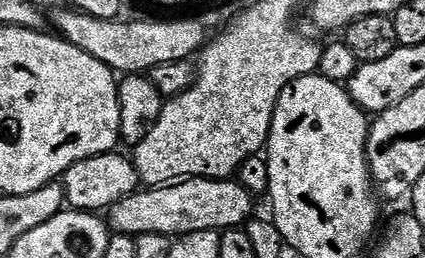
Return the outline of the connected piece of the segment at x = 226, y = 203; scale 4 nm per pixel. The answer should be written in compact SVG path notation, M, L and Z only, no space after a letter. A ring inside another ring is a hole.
M233 178L228 179L184 179L175 181L164 187L151 187L149 189L139 189L133 195L124 197L116 206L111 207L108 212L108 226L111 232L120 235L131 235L137 237L140 235L147 235L148 233L156 233L157 235L168 235L171 237L181 237L184 235L191 235L192 233L200 233L201 231L216 231L223 232L229 231L232 227L242 227L255 214L254 203L256 203L255 196L251 195L248 189L244 189L242 184L235 181Z

